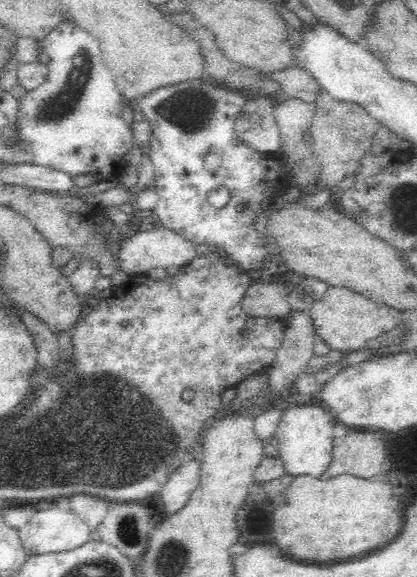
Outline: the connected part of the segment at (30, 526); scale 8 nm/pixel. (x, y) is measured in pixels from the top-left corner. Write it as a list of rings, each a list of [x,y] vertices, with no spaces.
[[[38,505],[36,512],[29,521],[19,530],[21,541],[26,547],[28,555],[34,553],[58,553],[58,551],[70,551],[76,547],[82,547],[84,543],[91,541],[92,529],[64,505]]]

